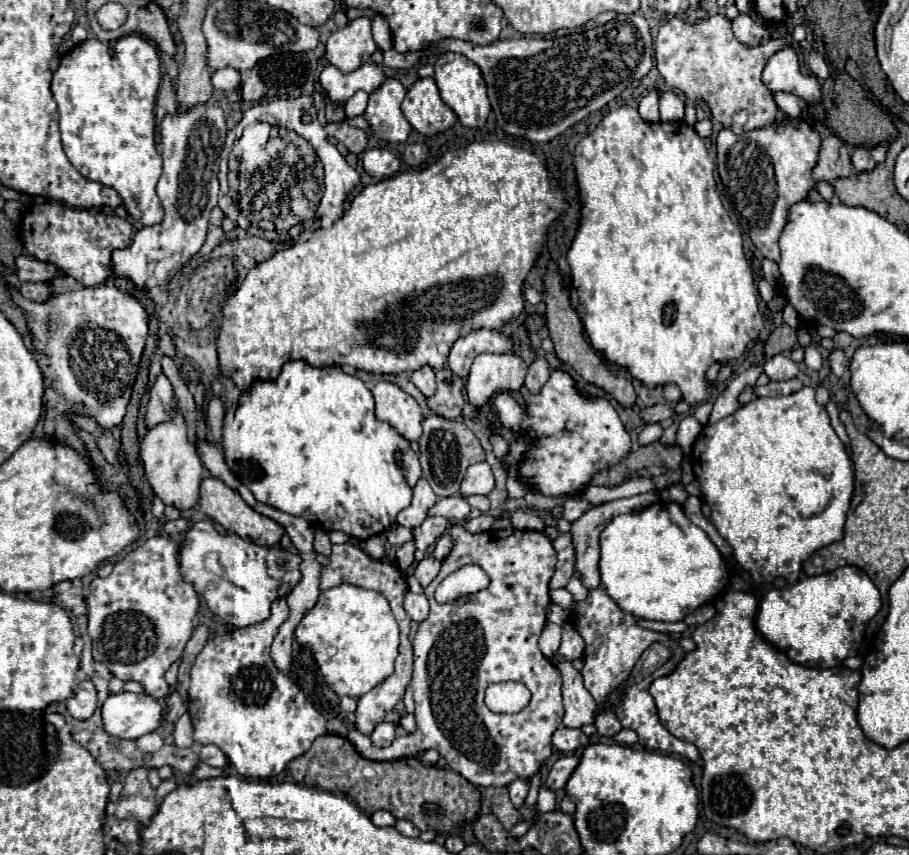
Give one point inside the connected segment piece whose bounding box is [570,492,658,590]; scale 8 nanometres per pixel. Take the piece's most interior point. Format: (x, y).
(585, 532)

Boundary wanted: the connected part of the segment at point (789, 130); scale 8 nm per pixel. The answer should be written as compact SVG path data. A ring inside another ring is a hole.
M786 116L768 128L758 128L744 134L734 134L732 128L718 132L718 172L724 184L724 194L738 216L742 230L748 232L754 246L770 260L780 260L778 238L788 220L788 208L804 198L814 188L812 168L820 152L818 132L800 118Z

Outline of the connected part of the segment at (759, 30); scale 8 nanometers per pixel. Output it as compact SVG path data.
M738 14L732 20L732 32L740 42L744 42L748 46L758 46L758 44L770 40L768 30L764 26L758 26L748 14Z

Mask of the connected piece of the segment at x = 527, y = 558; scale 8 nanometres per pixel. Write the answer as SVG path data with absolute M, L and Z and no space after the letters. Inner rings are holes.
M452 524L448 534L452 536L452 550L442 560L440 574L432 584L424 590L430 600L430 614L426 620L418 624L414 634L414 672L412 672L412 688L414 688L414 702L416 702L416 732L400 736L388 748L378 748L372 744L368 736L358 730L348 732L348 740L356 746L356 750L368 760L400 760L418 754L420 750L438 750L440 756L448 762L452 770L462 774L474 786L508 786L512 780L532 778L542 762L552 754L552 734L558 726L562 726L562 678L556 666L544 658L538 648L540 632L546 624L546 612L550 606L550 588L548 582L554 574L556 566L556 550L552 542L538 530L488 530L480 534L472 534L462 530L462 524ZM462 564L478 564L488 574L490 584L488 588L480 590L478 594L466 596L452 604L438 604L434 600L436 586L460 568ZM516 680L526 684L532 692L532 700L526 708L518 714L496 714L490 712L484 704L484 690L494 682Z

